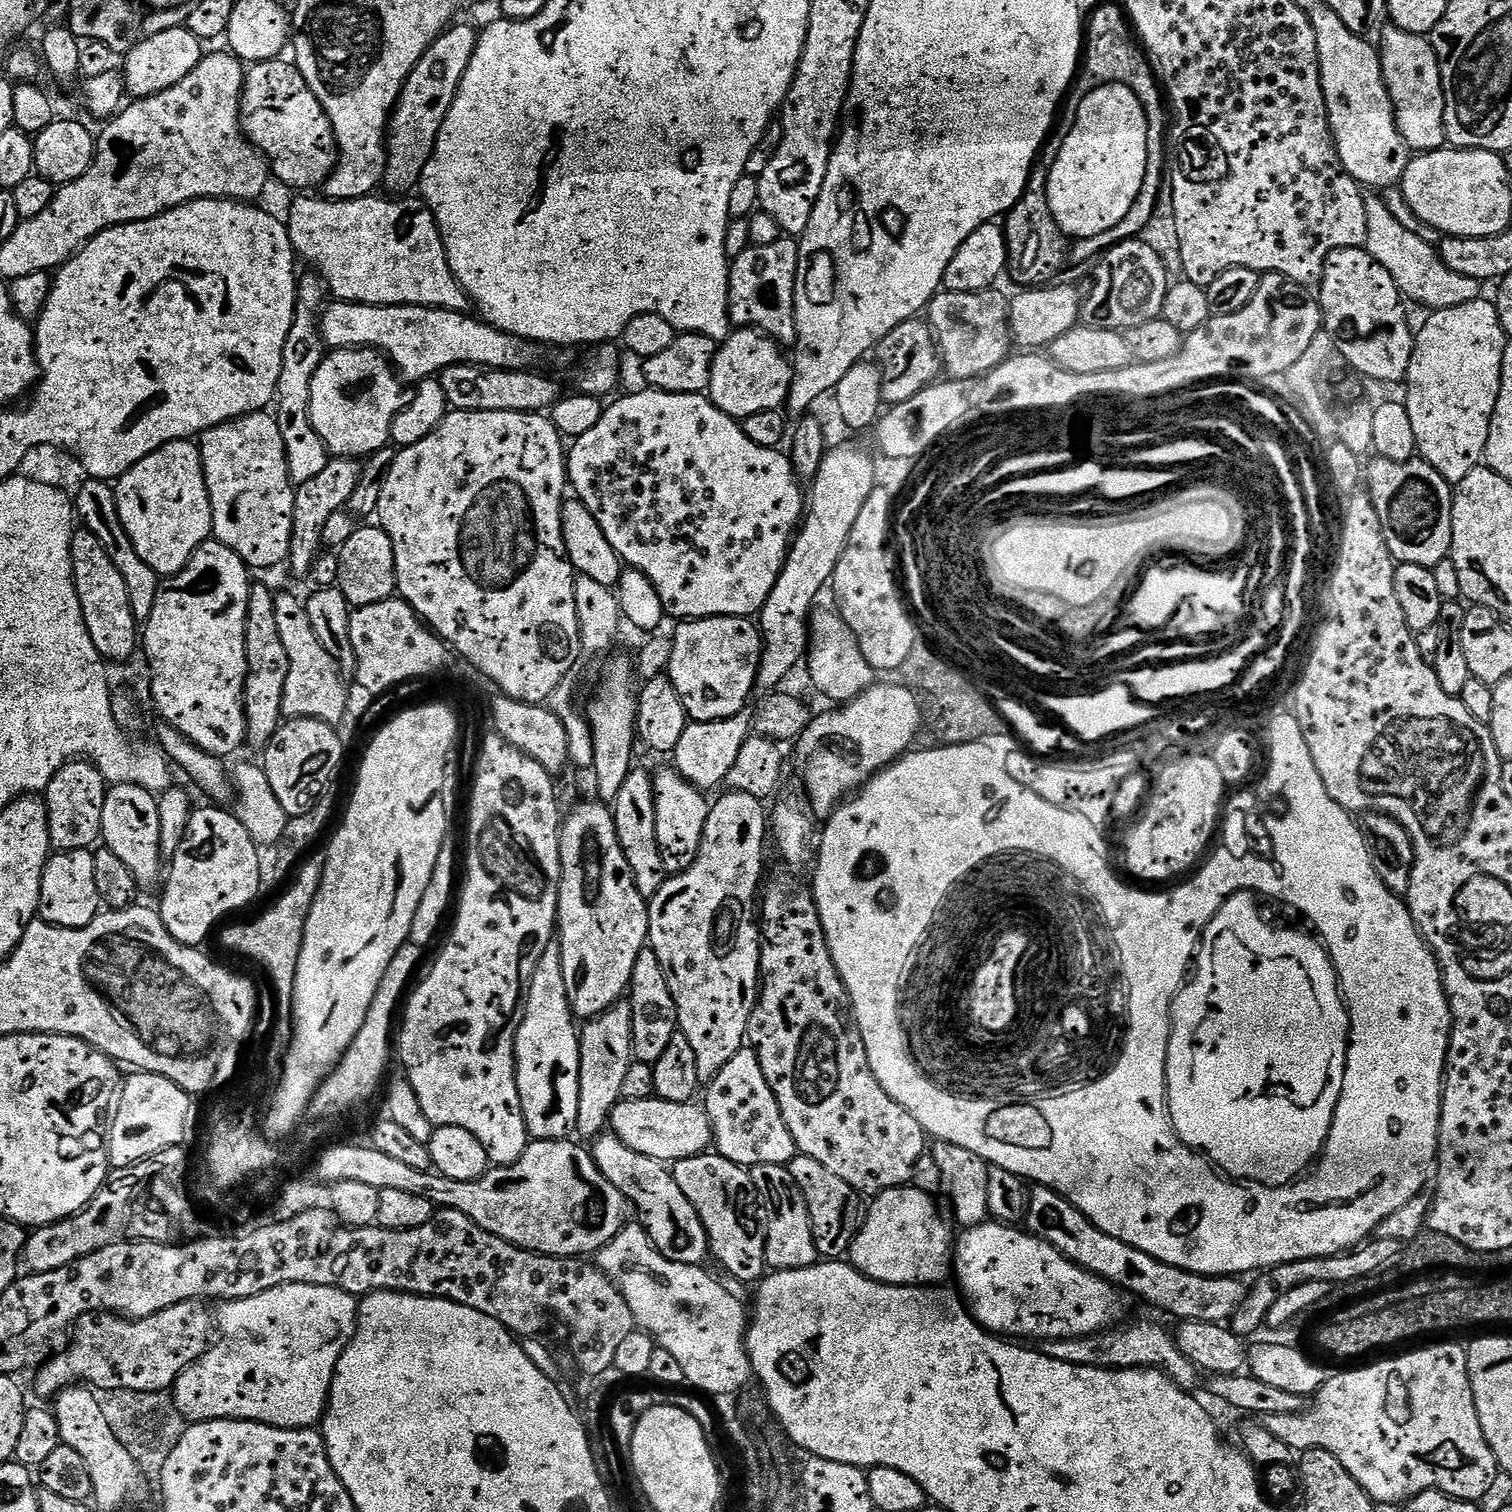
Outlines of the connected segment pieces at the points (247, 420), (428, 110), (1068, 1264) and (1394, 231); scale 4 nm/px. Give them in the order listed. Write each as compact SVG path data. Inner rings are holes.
M267 411L251 412L249 416L240 416L237 420L214 426L199 437L198 447L212 503L212 536L237 552L249 569L283 565L288 559L292 541L296 488L288 476L286 450L275 415Z
M453 23L445 28L443 34L428 47L426 54L414 66L414 70L406 78L396 107L390 113L390 123L386 133L386 151L388 161L384 167L383 187L389 188L392 194L408 194L420 183L422 170L426 170L426 162L430 162L430 154L434 154L434 146L438 142L438 130L442 130L442 122L446 122L446 114L458 94L458 86L462 82L462 74L470 66L470 58L476 49L477 29L468 24Z
M985 1222L976 1224L972 1228L964 1228L959 1233L958 1239L954 1244L954 1280L960 1283L959 1291L970 1309L972 1317L980 1324L985 1332L993 1333L1001 1338L1020 1338L1016 1336L1029 1336L1032 1340L1076 1340L1080 1336L1092 1336L1096 1332L1102 1332L1119 1325L1124 1316L1124 1299L1125 1293L1110 1281L1104 1280L1101 1276L1095 1276L1093 1272L1087 1272L1084 1268L1079 1268L1073 1260L1068 1259L1054 1246L1050 1246L1044 1240L1039 1240L1031 1232L1020 1226L1009 1226L1003 1222Z
M1368 192L1363 197L1367 214L1365 251L1369 252L1390 274L1405 299L1414 300L1428 306L1428 309L1436 311L1461 305L1463 302L1474 301L1481 297L1481 281L1466 278L1450 271L1442 262L1439 251L1433 245L1398 222L1379 193Z

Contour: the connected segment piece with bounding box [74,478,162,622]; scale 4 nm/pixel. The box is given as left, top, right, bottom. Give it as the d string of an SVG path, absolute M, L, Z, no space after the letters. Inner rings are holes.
M85 479L80 493L74 496L74 512L77 517L84 519L83 527L102 542L106 554L110 554L110 562L118 566L118 574L126 578L126 590L130 593L130 610L134 610L134 618L138 622L147 622L154 610L154 602L160 593L162 577L142 558L138 558L138 550L134 550L134 542L130 542L130 534L126 534L126 526L122 526L122 518L118 514L116 494L111 483L102 480Z

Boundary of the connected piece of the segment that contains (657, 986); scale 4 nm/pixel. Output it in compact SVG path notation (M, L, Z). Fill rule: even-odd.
M646 946L638 954L638 962L634 962L630 1003L632 1005L632 1055L639 1063L653 1065L658 1058L662 1058L662 1050L666 1050L670 1038L678 1030L678 1025L674 998L670 994L670 986L662 970L662 962L658 962L650 946Z

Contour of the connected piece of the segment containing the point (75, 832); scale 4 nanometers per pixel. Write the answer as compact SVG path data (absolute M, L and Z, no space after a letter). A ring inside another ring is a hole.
M84 758L62 765L54 778L50 778L46 789L48 829L56 852L91 849L101 839L102 806L108 789L109 785L101 772Z

